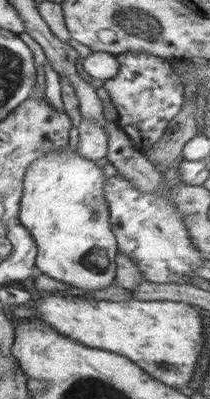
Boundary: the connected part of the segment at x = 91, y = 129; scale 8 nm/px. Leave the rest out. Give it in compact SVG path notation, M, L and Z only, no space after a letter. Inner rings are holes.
M82 116L78 131L79 142L76 151L79 156L95 162L107 157L108 134L103 125Z

